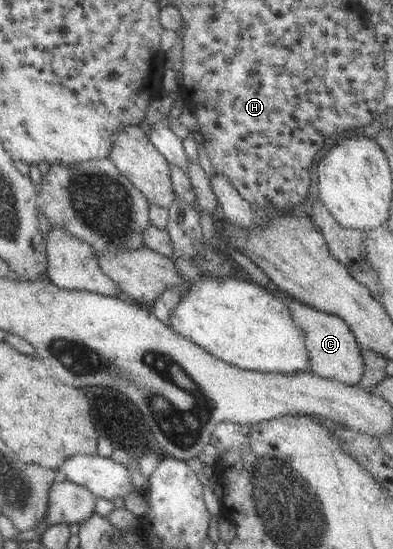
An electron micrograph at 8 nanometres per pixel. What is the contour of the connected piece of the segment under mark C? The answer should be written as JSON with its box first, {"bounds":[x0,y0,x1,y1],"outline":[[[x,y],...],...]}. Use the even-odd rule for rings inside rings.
{"bounds":[276,290,364,386],"outline":[[[283,290],[276,291],[278,298],[288,307],[296,325],[299,325],[307,351],[309,352],[309,371],[327,379],[335,379],[351,386],[357,385],[364,372],[363,349],[358,346],[355,335],[338,315],[328,314],[304,304]]]}

